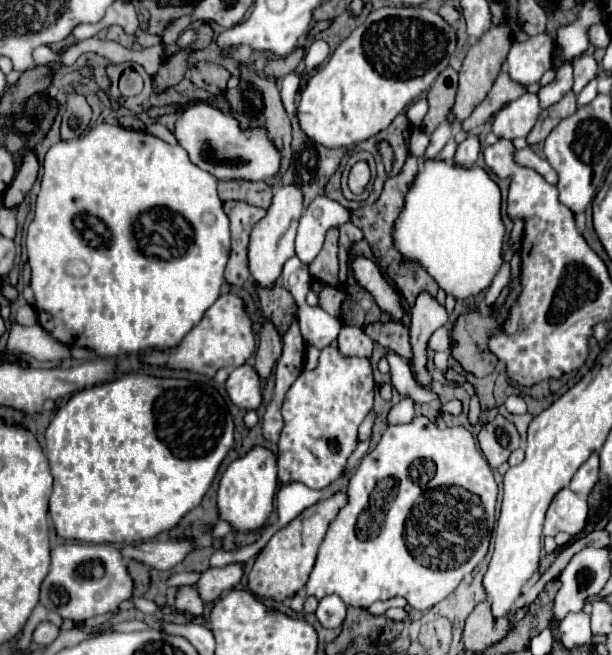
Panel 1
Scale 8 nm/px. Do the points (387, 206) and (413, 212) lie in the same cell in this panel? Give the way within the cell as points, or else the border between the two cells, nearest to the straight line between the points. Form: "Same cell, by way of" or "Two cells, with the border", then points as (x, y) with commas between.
Two cells, with the border (412, 184), (411, 189), (408, 189), (405, 198), (403, 211), (399, 214), (399, 218), (397, 218), (397, 221), (395, 222), (394, 236)

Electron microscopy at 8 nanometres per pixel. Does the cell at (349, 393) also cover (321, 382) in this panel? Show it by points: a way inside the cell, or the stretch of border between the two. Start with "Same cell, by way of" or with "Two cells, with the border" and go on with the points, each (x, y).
Same cell, by way of (349, 392)

